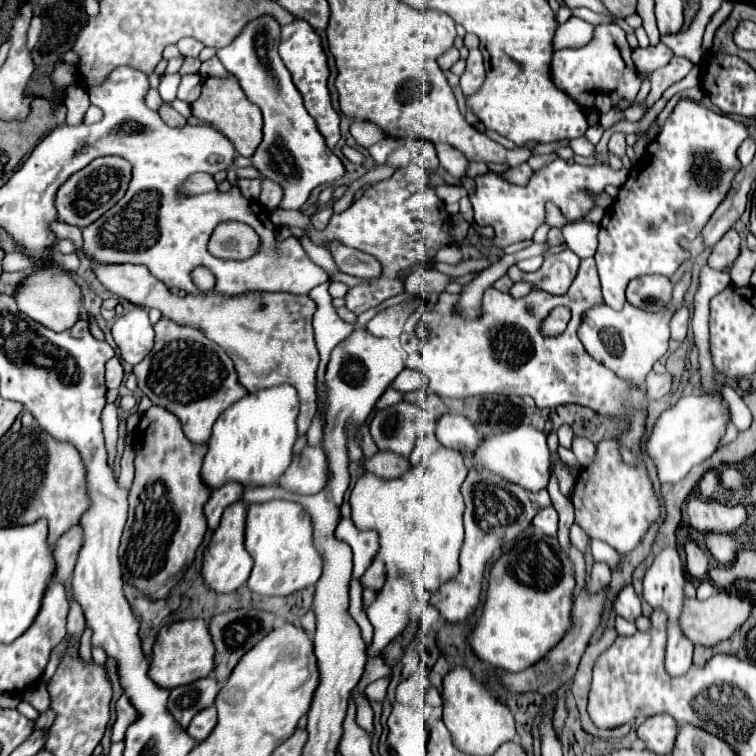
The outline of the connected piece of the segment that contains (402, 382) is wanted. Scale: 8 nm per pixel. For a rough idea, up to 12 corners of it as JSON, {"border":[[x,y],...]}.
{"border":[[403,369],[391,383],[401,393],[421,391],[425,379],[415,369]]}

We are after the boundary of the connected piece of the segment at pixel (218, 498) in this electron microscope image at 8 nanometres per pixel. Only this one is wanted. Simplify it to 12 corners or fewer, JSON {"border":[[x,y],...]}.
{"border":[[223,485],[211,493],[205,509],[211,531],[219,527],[223,511],[239,501],[243,487]]}

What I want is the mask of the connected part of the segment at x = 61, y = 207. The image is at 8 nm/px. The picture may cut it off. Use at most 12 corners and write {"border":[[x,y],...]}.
{"border":[[111,155],[71,175],[59,221],[91,225],[125,195],[131,163]]}

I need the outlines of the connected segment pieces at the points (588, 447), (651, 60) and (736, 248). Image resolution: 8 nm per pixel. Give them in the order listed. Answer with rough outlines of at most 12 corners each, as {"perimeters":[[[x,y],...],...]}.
{"perimeters":[[[575,437],[573,453],[583,467],[597,457],[597,447],[589,439]],[[661,41],[633,51],[633,63],[647,73],[669,65],[671,49]],[[729,229],[713,247],[709,267],[729,271],[741,253],[741,237]]]}

